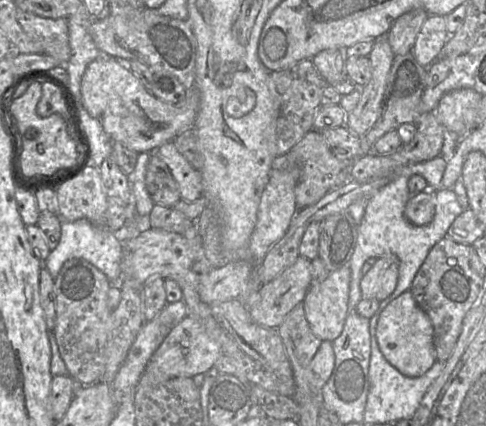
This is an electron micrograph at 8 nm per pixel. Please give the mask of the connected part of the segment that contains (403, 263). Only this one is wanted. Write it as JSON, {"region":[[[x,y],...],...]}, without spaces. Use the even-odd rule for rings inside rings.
{"region":[[[441,157],[431,160],[408,164],[400,167],[399,177],[384,186],[373,197],[366,201],[364,216],[358,225],[357,243],[348,265],[351,270],[348,310],[355,310],[358,302],[362,300],[360,280],[363,276],[361,269],[371,257],[381,257],[385,254],[394,254],[399,259],[398,282],[394,292],[384,299],[385,306],[399,297],[402,293],[411,289],[413,280],[425,261],[431,248],[446,237],[447,231],[454,220],[463,212],[453,189],[442,188],[441,182],[446,167],[446,161]],[[412,175],[423,176],[428,188],[435,192],[435,214],[433,220],[424,226],[411,224],[404,215],[406,203],[410,198],[408,179]]]}

